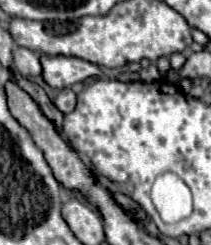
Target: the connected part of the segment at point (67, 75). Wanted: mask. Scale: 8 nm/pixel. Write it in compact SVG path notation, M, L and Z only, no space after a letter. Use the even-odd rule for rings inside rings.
M39 54L39 62L41 62L41 78L55 90L73 86L77 82L85 82L87 78L101 74L99 66L75 56Z

